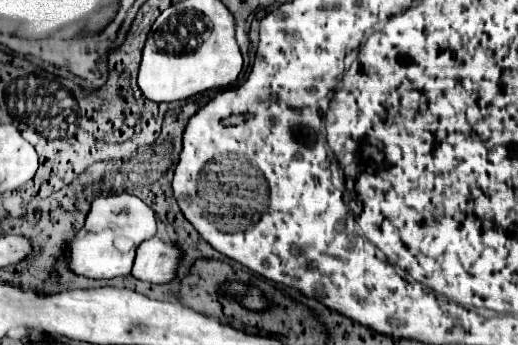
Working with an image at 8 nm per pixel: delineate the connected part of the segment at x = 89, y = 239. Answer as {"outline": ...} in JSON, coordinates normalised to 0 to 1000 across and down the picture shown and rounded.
{"outline":[[[253,562],[191,568],[180,580],[176,609],[164,632],[164,655],[125,701],[133,725],[133,788],[180,812],[214,812],[245,800],[257,771],[261,725],[276,696],[295,690],[303,672],[299,614],[272,574]]]}

